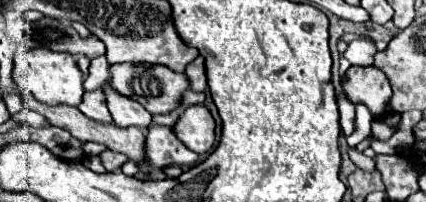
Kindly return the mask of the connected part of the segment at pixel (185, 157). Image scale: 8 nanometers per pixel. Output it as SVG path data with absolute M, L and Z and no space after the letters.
M152 125L148 127L146 135L144 135L144 161L138 163L138 167L148 173L148 179L164 179L164 167L168 165L194 165L198 161L198 155L194 151L190 151L186 145L180 143L180 139L176 139L172 127L164 127L164 125Z

